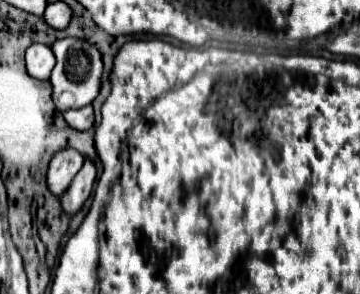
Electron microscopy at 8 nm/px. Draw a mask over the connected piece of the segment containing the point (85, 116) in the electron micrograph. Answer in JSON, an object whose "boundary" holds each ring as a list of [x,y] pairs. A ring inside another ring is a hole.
{"boundary":[[[85,105],[81,109],[69,109],[63,113],[65,121],[77,129],[77,131],[87,131],[95,125],[95,115],[93,115],[93,107],[91,105]]]}

